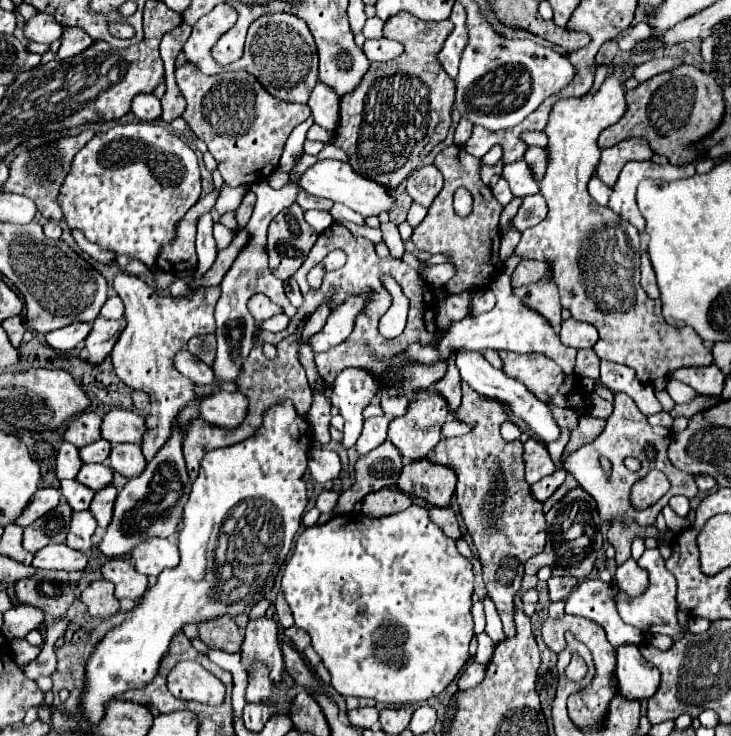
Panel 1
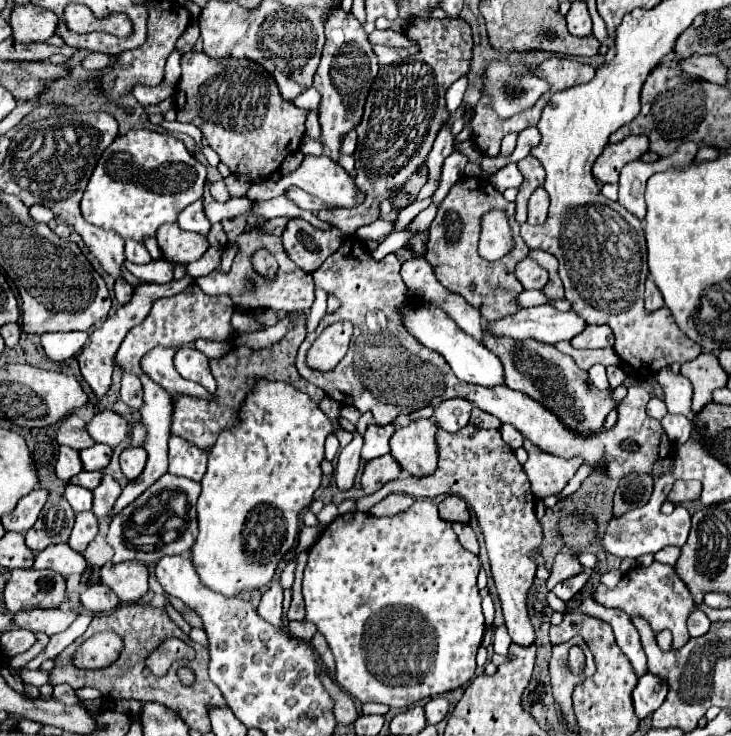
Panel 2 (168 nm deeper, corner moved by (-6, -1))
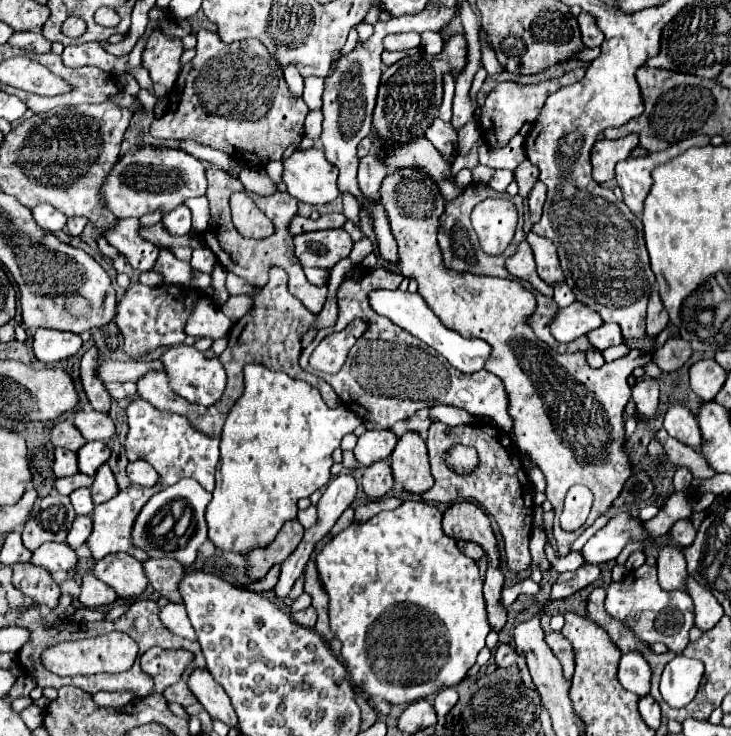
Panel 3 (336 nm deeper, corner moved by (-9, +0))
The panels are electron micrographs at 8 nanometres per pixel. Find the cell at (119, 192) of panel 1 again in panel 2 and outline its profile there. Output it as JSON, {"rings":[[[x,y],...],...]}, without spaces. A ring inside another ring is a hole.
{"rings":[[[129,130],[123,136],[117,136],[111,146],[99,158],[85,194],[81,198],[81,214],[89,224],[97,224],[103,230],[113,230],[123,240],[145,242],[153,238],[161,224],[171,224],[179,218],[179,212],[191,202],[203,198],[207,168],[185,148],[183,140],[171,132],[153,132],[153,130]]]}

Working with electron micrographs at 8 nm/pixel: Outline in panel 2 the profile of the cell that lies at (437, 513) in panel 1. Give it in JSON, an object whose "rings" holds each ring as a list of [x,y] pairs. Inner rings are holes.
{"rings":[[[453,524],[453,530],[461,542],[461,546],[473,554],[479,554],[479,542],[469,524]]]}

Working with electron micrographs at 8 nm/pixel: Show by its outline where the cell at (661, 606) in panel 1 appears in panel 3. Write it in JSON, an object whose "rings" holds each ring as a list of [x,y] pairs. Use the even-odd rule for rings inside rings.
{"rings":[[[642,565],[640,569],[628,573],[622,581],[610,583],[606,589],[606,611],[622,621],[636,639],[652,645],[652,643],[664,643],[670,651],[682,653],[688,645],[688,631],[694,625],[694,605],[686,591],[664,591],[658,585],[656,567],[654,565]]]}

